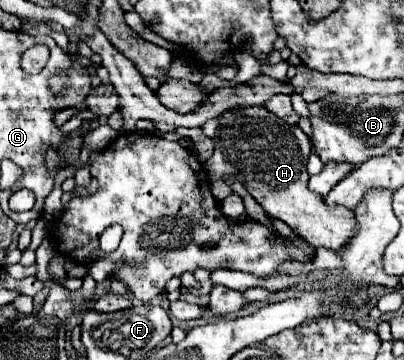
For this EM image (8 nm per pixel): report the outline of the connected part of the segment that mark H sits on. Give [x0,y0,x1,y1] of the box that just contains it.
[205,107,357,251]

